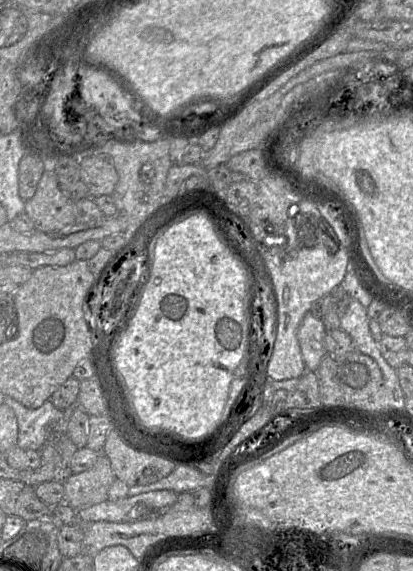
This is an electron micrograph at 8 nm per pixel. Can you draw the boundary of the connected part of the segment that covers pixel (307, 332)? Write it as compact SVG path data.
M307 312L297 330L297 340L307 371L316 371L325 356L325 326L321 318Z

